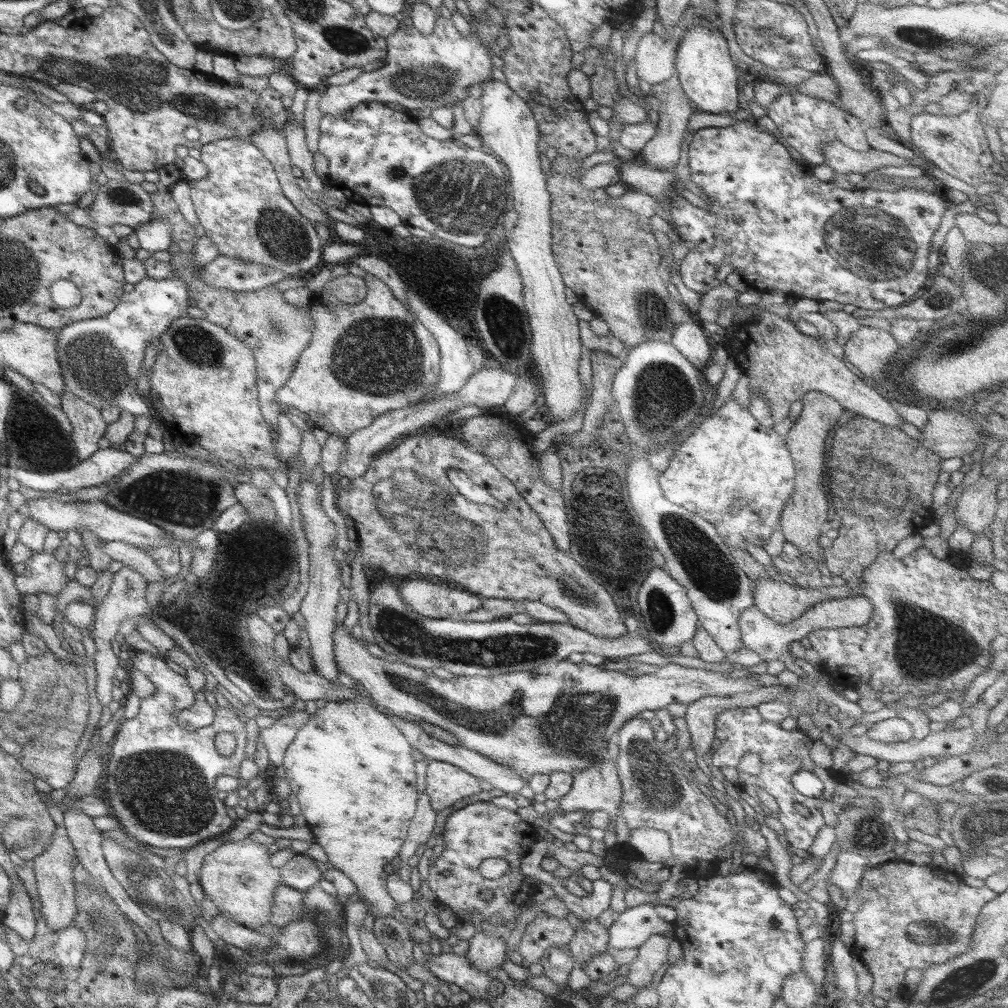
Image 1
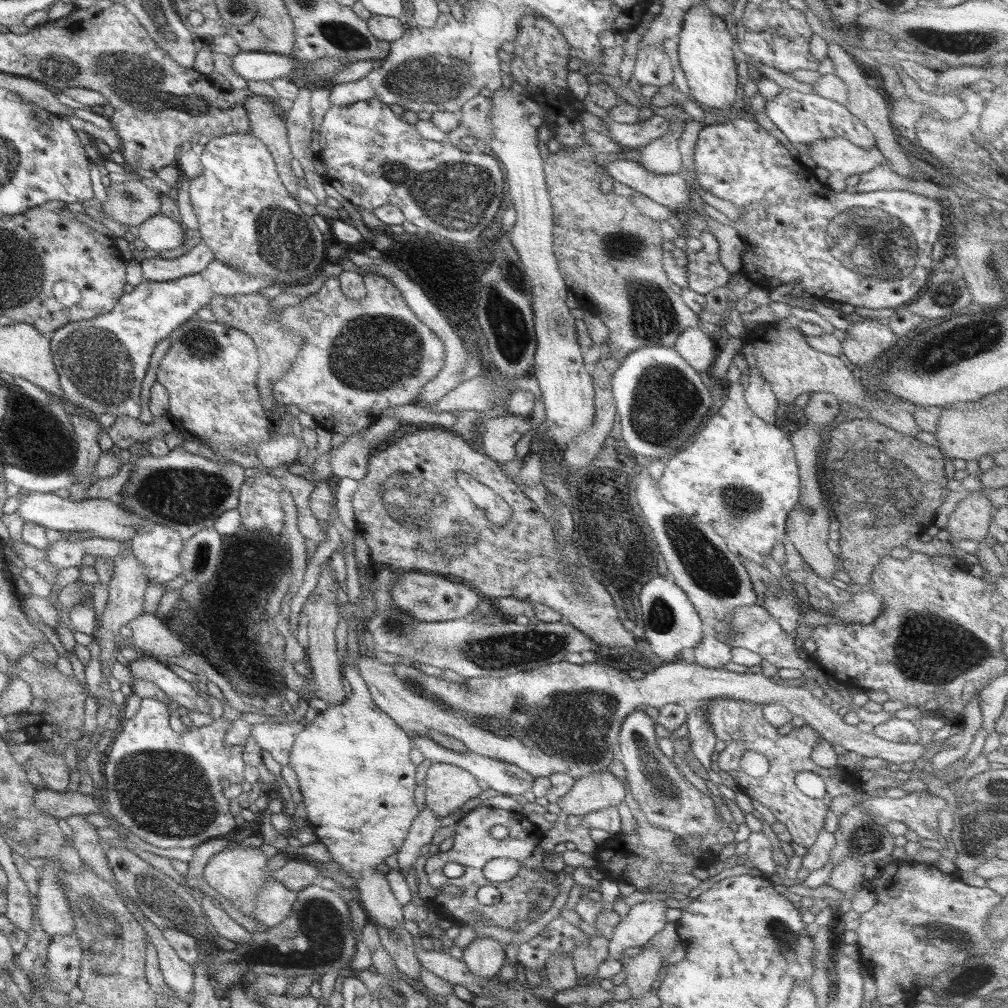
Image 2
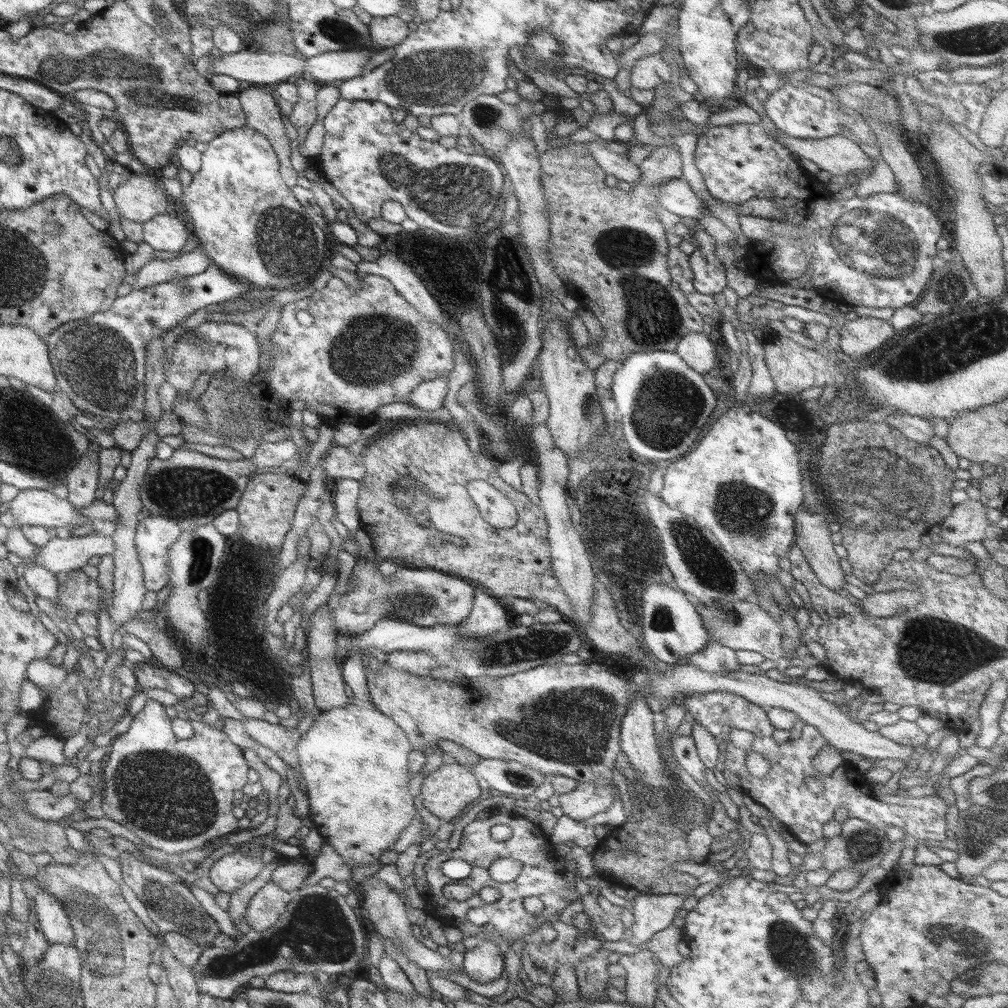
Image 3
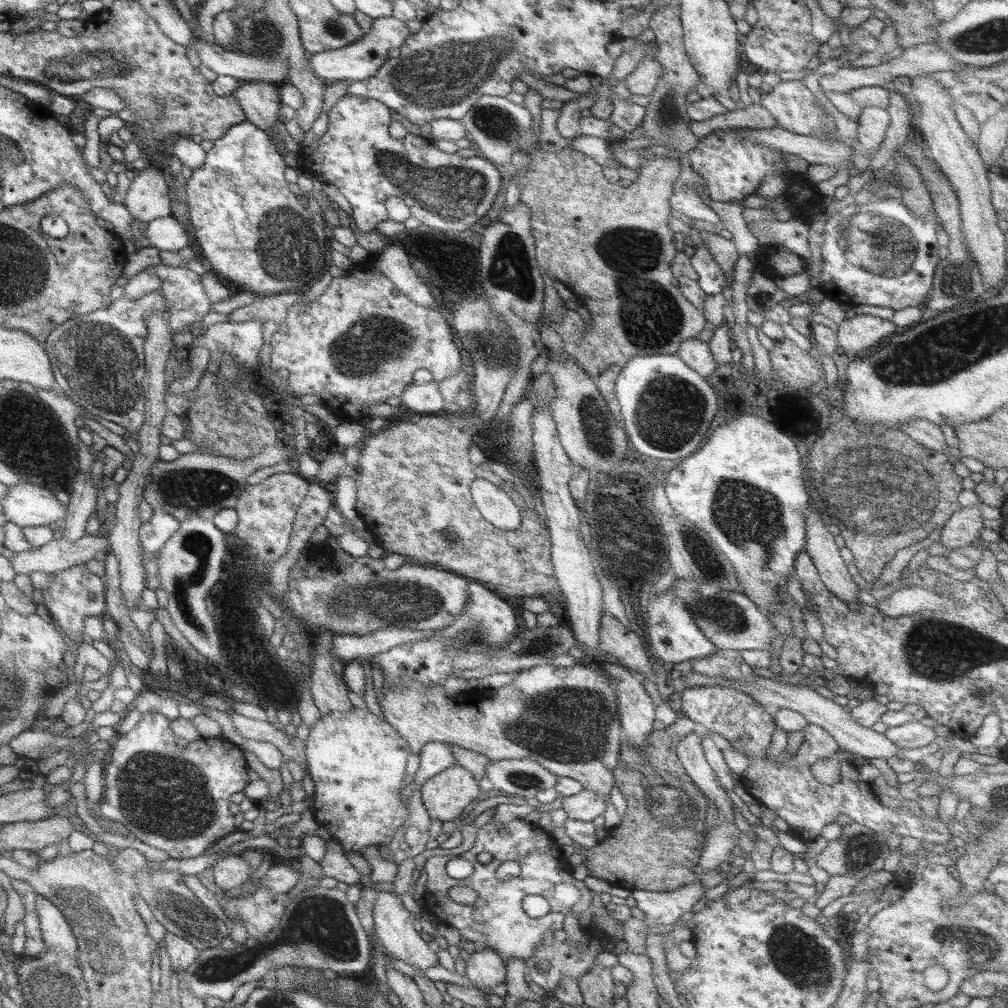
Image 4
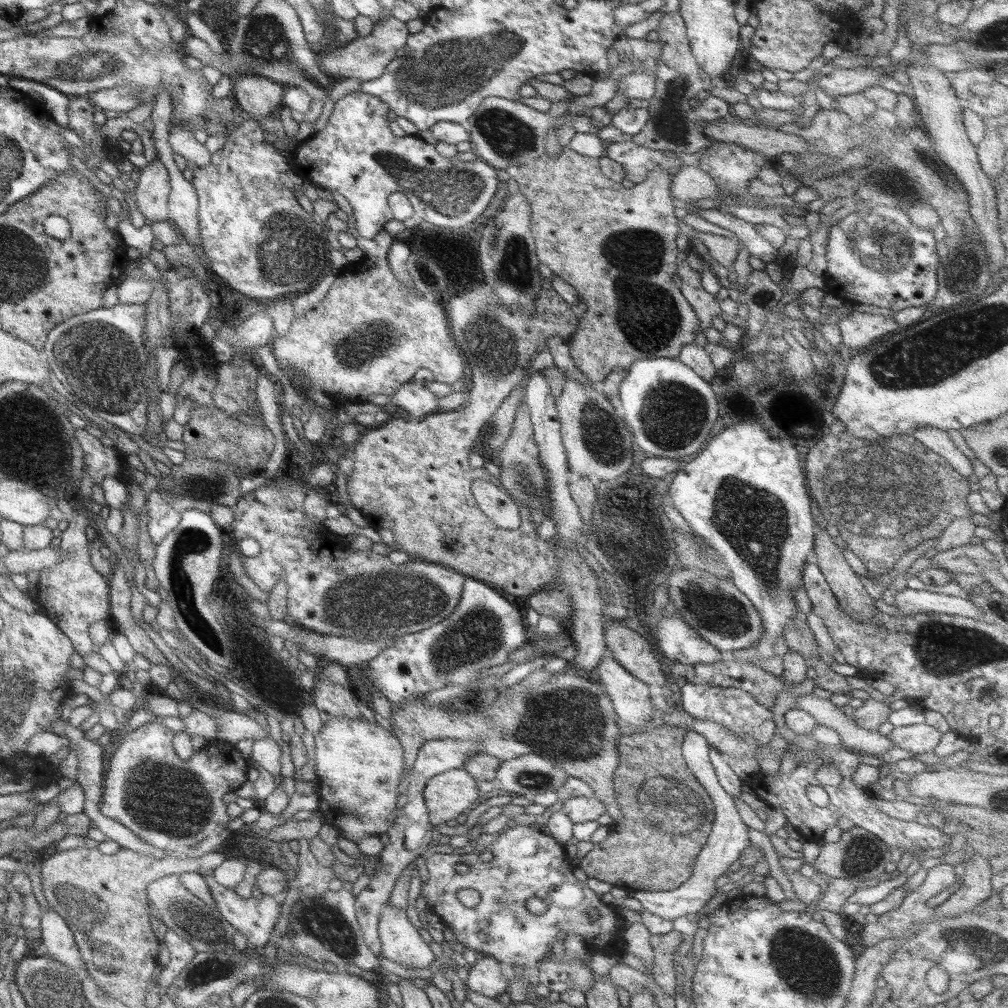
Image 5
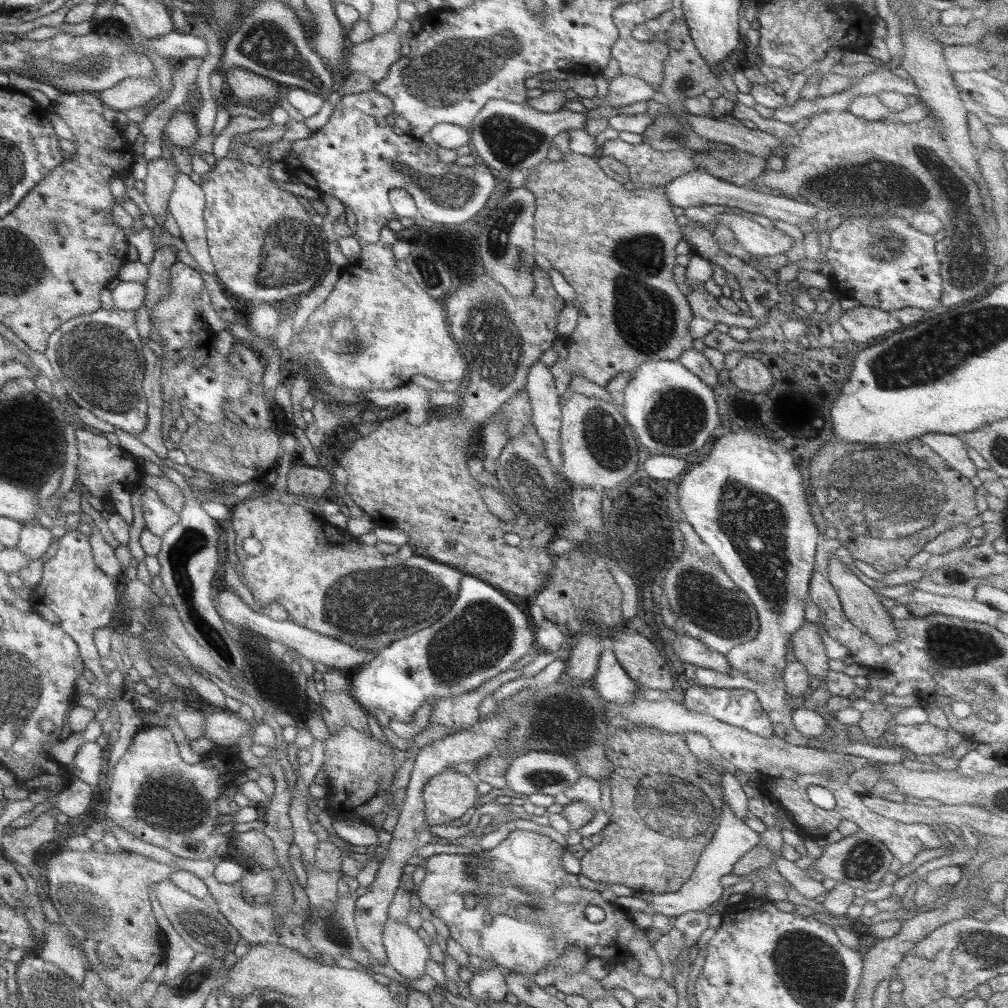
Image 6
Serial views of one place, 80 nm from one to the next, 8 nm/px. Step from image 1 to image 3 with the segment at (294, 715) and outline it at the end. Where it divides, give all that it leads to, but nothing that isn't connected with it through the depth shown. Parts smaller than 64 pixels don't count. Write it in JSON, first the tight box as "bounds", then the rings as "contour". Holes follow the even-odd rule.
{"bounds":[241,719,300,768],"contour":[[[245,719],[241,725],[247,737],[258,745],[270,748],[282,760],[283,765],[297,768],[296,744],[300,736],[297,728],[287,730],[279,724],[268,724],[256,719]]]}

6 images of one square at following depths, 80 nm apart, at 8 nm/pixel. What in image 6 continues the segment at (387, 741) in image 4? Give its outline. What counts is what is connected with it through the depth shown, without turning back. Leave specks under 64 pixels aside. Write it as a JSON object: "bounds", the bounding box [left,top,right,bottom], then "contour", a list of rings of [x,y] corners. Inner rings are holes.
{"bounds":[322,726,394,826],"contour":[[[345,726],[335,731],[335,735],[329,735],[323,743],[323,760],[322,764],[327,770],[327,784],[325,785],[327,792],[325,800],[328,805],[325,808],[331,810],[332,819],[341,819],[347,821],[350,825],[365,824],[372,826],[373,815],[382,812],[388,805],[390,790],[390,782],[394,777],[394,766],[391,755],[392,744],[385,741],[385,745],[379,743],[375,738],[365,735],[363,731],[357,731],[352,727]]]}

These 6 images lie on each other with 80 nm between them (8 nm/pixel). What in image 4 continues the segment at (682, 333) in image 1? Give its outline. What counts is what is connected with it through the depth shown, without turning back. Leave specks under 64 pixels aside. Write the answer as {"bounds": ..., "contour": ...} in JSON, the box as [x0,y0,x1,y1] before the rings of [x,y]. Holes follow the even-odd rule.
{"bounds":[676,337,717,379],"contour":[[[697,337],[680,342],[676,355],[689,368],[692,368],[697,374],[706,379],[717,366],[715,360],[713,360],[713,355],[709,351],[709,347],[707,347],[707,343],[699,341]]]}

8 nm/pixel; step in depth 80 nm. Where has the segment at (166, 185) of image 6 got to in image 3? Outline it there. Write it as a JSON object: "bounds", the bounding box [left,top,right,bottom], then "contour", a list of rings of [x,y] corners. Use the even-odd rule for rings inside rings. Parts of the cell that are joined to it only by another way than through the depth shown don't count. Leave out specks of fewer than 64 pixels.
{"bounds":[111,173,172,223],"contour":[[[152,173],[131,174],[127,181],[111,191],[119,219],[145,223],[153,216],[164,214],[172,199],[167,197]]]}

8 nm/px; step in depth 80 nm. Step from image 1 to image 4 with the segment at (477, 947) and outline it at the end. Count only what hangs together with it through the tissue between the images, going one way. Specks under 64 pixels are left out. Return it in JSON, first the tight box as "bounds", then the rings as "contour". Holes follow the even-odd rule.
{"bounds":[465,946,505,993],"contour":[[[487,946],[471,950],[465,962],[465,978],[482,993],[490,992],[494,986],[504,982],[505,973],[504,961]]]}

